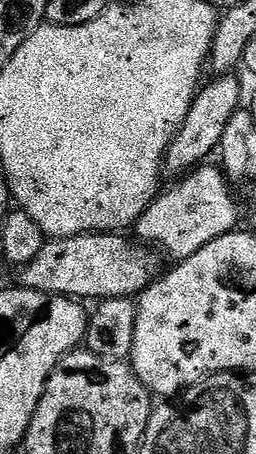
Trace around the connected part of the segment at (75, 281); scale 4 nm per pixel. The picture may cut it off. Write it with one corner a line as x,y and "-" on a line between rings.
82,234
62,240
50,239
31,263
20,269
20,287
47,292
50,296
68,296
81,302
140,297
151,283
149,271
153,268
154,253
123,237
121,234

